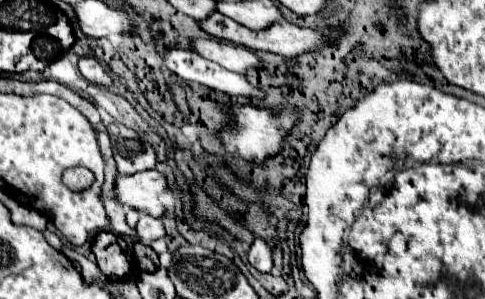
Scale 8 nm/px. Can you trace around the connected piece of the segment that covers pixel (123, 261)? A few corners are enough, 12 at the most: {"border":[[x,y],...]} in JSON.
{"border":[[97,233],[91,249],[111,281],[131,273],[131,249],[119,235]]}

